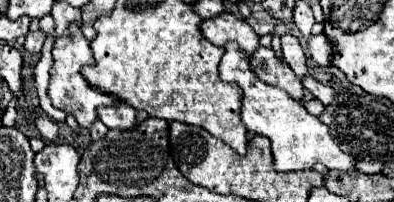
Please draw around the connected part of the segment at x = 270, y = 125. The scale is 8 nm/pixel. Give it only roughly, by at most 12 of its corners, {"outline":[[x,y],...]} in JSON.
{"outline":[[234,43],[222,81],[242,87],[242,123],[270,139],[278,171],[316,163],[344,173],[340,151],[316,115],[262,83]]}

